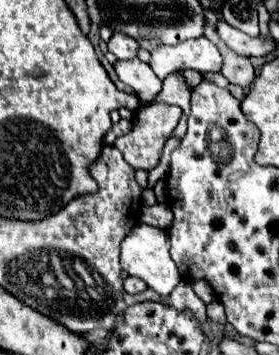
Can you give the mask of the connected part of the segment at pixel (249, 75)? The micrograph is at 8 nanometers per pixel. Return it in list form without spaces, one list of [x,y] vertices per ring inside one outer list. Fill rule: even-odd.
[[[207,22],[207,30],[205,36],[215,42],[215,46],[219,48],[219,52],[223,54],[223,66],[221,66],[221,74],[231,82],[231,84],[239,84],[245,88],[245,92],[249,90],[249,86],[255,80],[255,68],[249,62],[249,58],[245,56],[237,56],[235,52],[231,52],[229,48],[225,48],[225,44],[219,40],[217,32],[215,32],[215,24]]]

